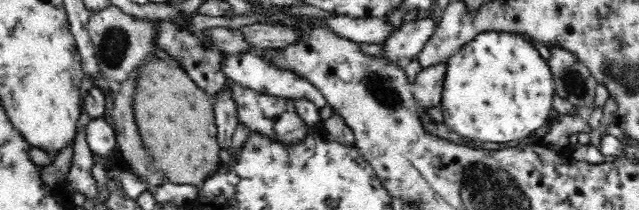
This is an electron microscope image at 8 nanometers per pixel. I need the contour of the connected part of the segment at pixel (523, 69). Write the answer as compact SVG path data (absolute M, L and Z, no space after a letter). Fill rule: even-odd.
M483 32L446 61L440 108L444 123L467 140L483 143L524 140L554 115L551 101L556 91L553 87L550 65L529 39L511 32Z

